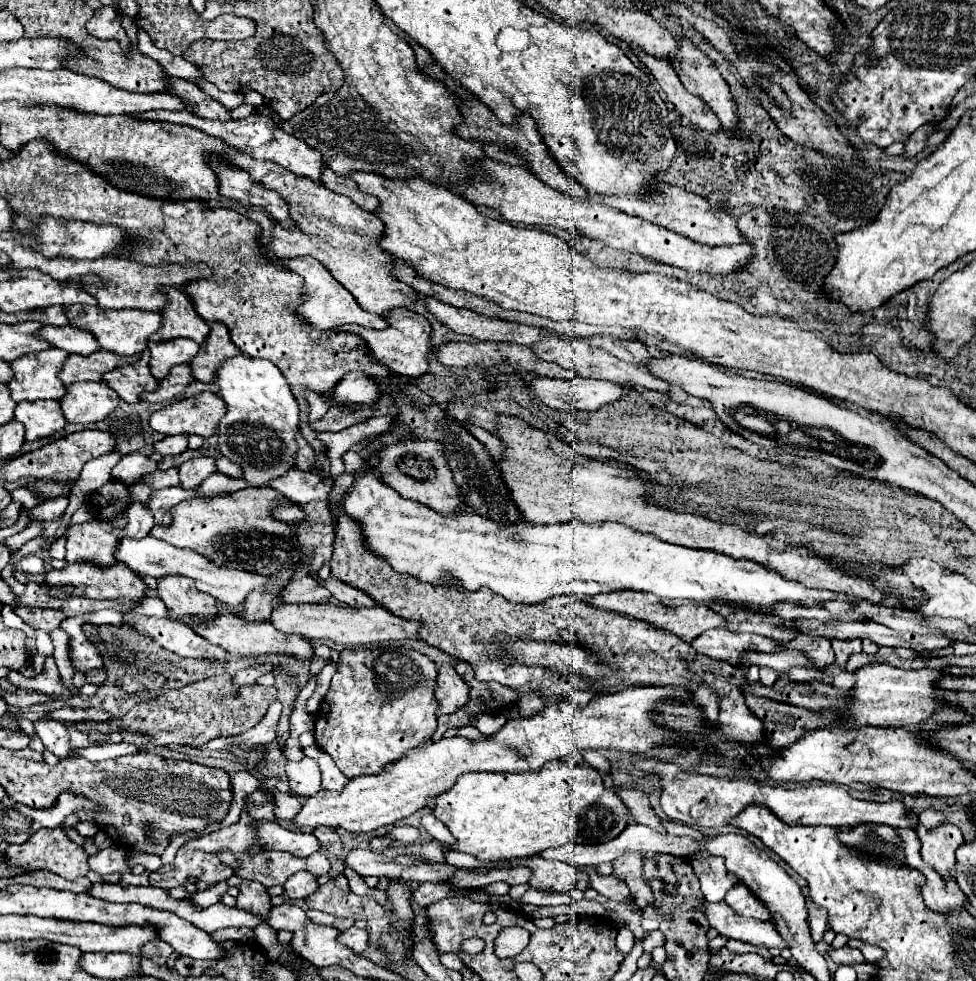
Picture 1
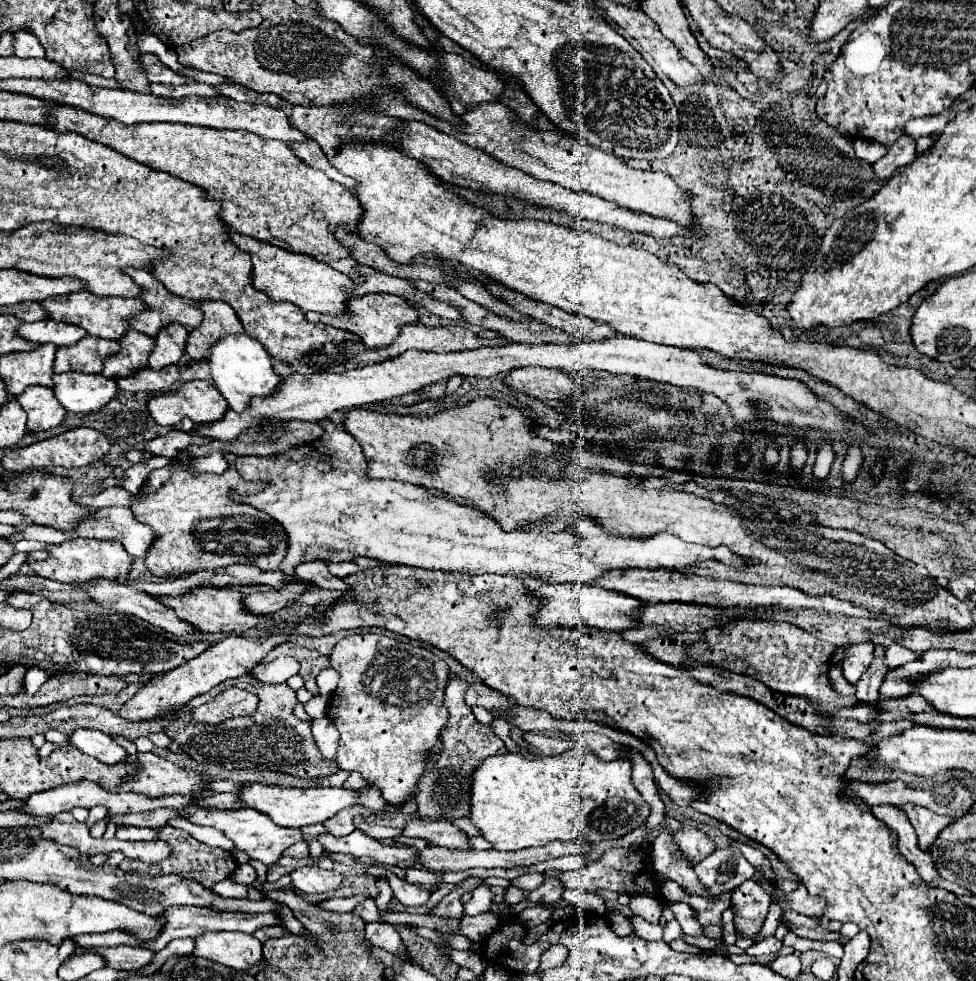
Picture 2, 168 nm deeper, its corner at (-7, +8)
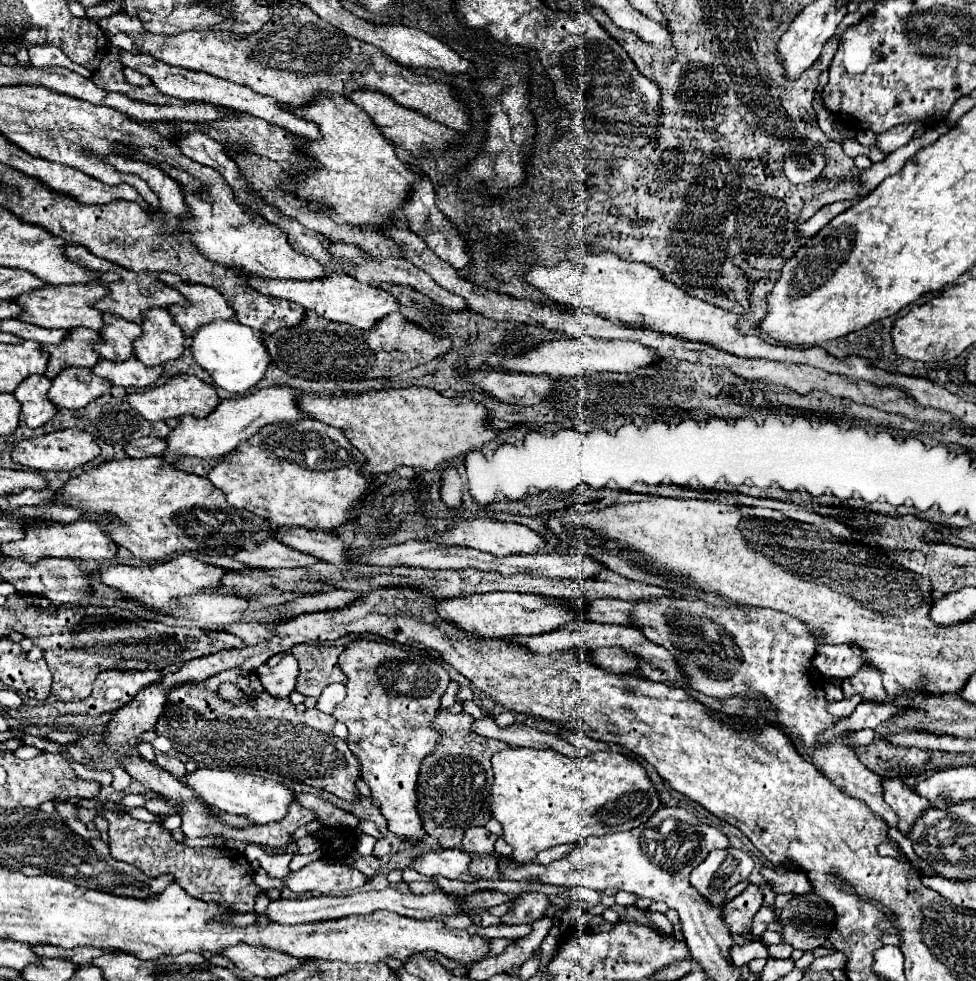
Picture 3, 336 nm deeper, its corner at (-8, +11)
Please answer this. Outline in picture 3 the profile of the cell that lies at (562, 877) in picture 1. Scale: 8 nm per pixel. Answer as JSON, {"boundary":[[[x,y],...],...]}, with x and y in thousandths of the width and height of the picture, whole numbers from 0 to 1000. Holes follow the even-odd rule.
{"boundary":[[[537,909],[529,915],[527,926],[514,936],[516,942],[545,942],[559,932],[564,915],[555,909]]]}

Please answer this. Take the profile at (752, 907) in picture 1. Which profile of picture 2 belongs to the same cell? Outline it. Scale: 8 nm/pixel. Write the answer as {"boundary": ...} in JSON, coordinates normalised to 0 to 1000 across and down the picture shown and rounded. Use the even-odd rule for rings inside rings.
{"boundary":[[[769,896],[757,902],[749,914],[749,925],[753,931],[751,941],[755,953],[759,953],[761,957],[774,957],[782,945],[788,920],[790,912],[786,912],[776,898]]]}

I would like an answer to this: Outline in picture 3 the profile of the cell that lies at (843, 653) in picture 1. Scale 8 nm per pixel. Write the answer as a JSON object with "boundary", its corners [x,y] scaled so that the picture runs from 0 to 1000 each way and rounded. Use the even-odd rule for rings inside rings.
{"boundary":[[[883,677],[881,683],[877,685],[877,689],[867,691],[861,697],[865,709],[873,709],[873,707],[883,707],[885,714],[889,712],[900,712],[900,714],[908,714],[910,707],[904,699],[904,687],[900,681],[893,681],[891,677]]]}

